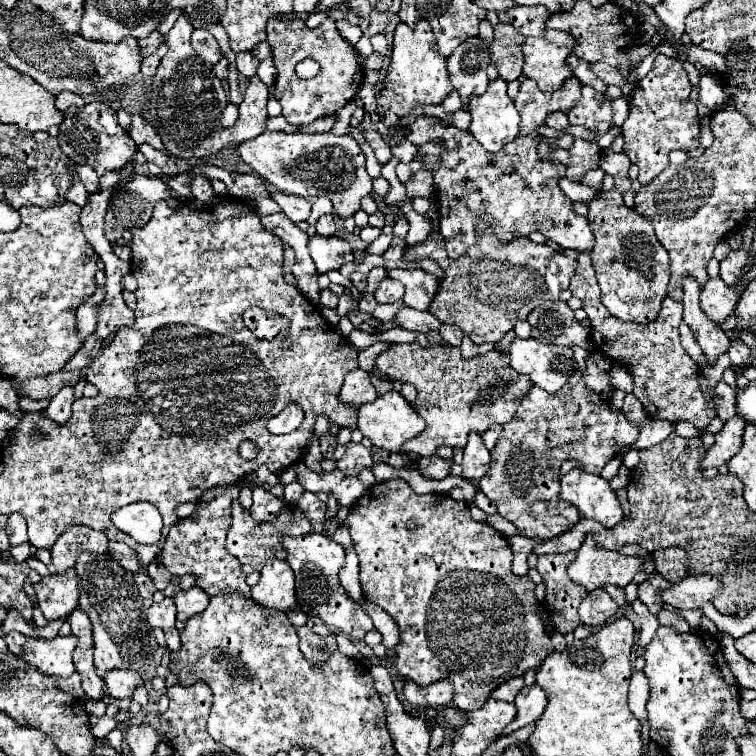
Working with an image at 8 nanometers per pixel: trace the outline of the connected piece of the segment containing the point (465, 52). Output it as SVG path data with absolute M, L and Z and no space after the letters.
M471 36L471 40L459 44L447 58L447 72L465 104L471 94L483 94L487 90L487 66L489 52L485 40L479 36Z

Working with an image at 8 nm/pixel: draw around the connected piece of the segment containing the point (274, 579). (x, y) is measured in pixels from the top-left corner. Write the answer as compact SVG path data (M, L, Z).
M267 560L261 570L259 582L251 588L251 598L265 608L275 608L281 612L297 608L291 566L285 560Z

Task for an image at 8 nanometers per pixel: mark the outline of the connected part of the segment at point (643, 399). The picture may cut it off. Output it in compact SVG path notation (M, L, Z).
M587 252L587 260L579 258L579 266L575 270L575 276L571 278L569 290L573 292L575 298L583 300L583 310L587 312L587 318L591 320L591 346L593 346L593 350L603 354L611 362L625 364L629 368L629 374L633 376L633 384L635 384L633 394L645 406L645 410L647 410L647 414L651 418L667 420L671 424L691 422L695 428L703 430L717 416L717 412L713 408L709 408L707 398L701 392L701 386L699 386L699 366L689 358L689 354L681 348L681 342L679 342L679 330L677 328L679 328L679 322L683 319L683 304L681 302L675 302L669 296L665 296L661 312L659 312L659 316L651 324L635 324L635 322L617 320L601 304L599 286L597 286L597 278L595 278L595 272L593 272L593 266L591 266L591 260L589 260L589 252Z

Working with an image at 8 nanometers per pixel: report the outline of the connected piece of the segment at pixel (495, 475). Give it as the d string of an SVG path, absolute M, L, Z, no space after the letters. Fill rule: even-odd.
M581 374L571 376L571 380L567 380L567 384L557 394L547 394L539 386L531 386L527 396L521 400L519 412L515 412L513 420L503 426L497 446L491 450L491 468L487 476L479 480L479 488L489 500L497 502L497 510L505 520L511 520L517 528L523 530L523 536L549 540L571 530L575 526L575 520L579 520L579 512L567 502L559 500L561 462L579 460L586 472L599 474L607 460L615 458L617 452L621 452L625 446L635 444L637 438L639 428L631 420L627 420L623 412L611 410L609 402L603 396L591 392L591 388L583 384Z

